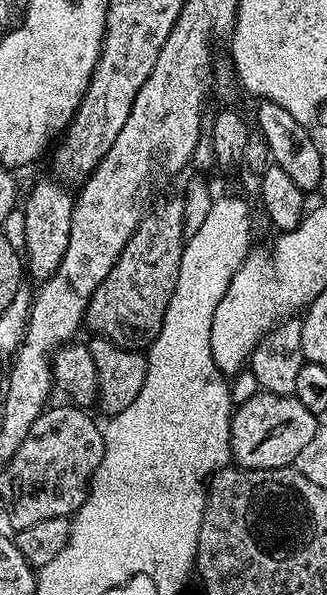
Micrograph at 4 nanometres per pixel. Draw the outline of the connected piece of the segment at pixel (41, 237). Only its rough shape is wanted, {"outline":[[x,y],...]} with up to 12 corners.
{"outline":[[36,182],[24,206],[26,270],[45,280],[70,244],[74,194]]}

